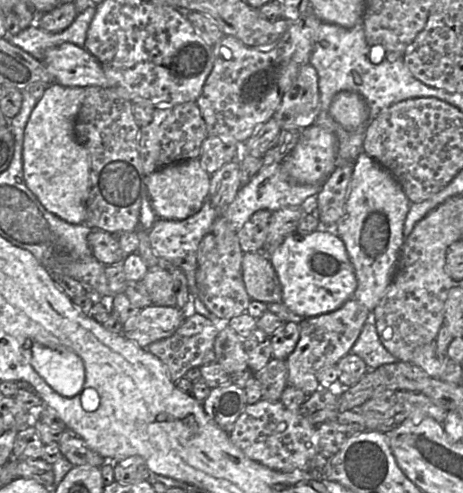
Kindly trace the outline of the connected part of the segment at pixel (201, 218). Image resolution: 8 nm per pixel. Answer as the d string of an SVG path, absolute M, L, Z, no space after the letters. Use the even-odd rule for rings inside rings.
M146 196L141 204L139 216L139 229L148 231L148 237L156 255L162 260L162 263L179 267L186 276L189 293L196 298L194 304L196 313L203 315L214 322L219 331L228 324L228 320L221 320L211 313L204 302L198 297L198 289L196 286L196 270L197 270L197 251L202 238L212 232L212 225L217 217L216 209L207 198L201 209L191 217L184 220L166 220L158 218L154 212L151 200Z

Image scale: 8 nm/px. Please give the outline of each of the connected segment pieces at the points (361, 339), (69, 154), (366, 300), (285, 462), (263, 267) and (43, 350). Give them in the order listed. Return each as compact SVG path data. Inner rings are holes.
M366 322L351 352L366 363L369 370L374 370L381 365L397 362L395 358L381 343L373 322Z
M58 83L48 85L30 115L23 140L23 175L27 187L47 211L71 224L85 222L89 193L89 155L74 131L85 90Z
M361 152L354 162L345 212L337 223L337 236L345 245L357 279L357 288L351 299L357 300L371 312L378 305L395 275L404 243L404 222L410 206L411 202L396 178L365 152Z
M260 400L254 404L247 404L237 419L231 431L230 439L249 459L254 460L271 470L292 472L294 470L307 471L316 450L316 426L312 425L300 411L287 409L281 401Z
M263 252L244 253L242 276L251 300L282 302L282 286L267 255Z
M39 343L31 345L31 366L63 397L74 397L83 389L85 370L81 358L71 351L58 351Z

